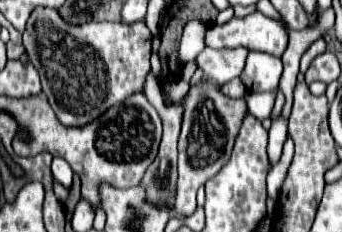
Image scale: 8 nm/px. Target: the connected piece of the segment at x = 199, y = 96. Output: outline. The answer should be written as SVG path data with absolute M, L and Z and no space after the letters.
M204 82L192 86L190 94L184 102L184 122L178 142L178 190L174 200L174 212L178 216L190 216L196 210L196 192L208 182L212 176L220 172L220 168L228 162L236 138L236 130L246 114L246 100L224 98L220 90L216 90L214 82Z

